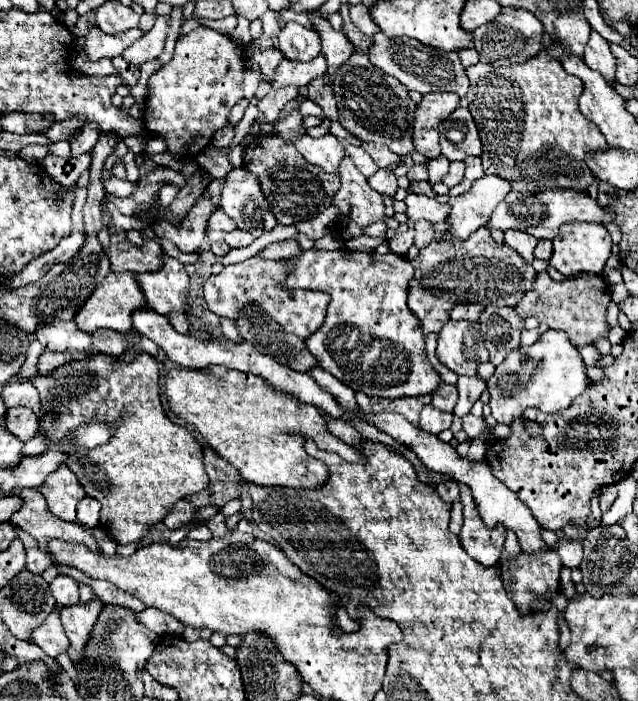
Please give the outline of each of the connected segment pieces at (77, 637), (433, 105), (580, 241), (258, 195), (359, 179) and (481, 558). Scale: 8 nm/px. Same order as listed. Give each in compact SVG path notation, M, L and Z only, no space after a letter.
M90 600L90 602L80 602L74 606L66 606L60 610L60 618L66 630L66 636L70 640L68 654L72 660L78 660L82 656L82 646L90 638L90 628L98 614L102 612L102 602L100 600Z
M430 92L422 96L422 102L416 108L414 116L414 150L424 154L428 160L440 156L438 144L438 126L458 108L458 94L450 92Z
M590 222L562 224L562 228L558 230L558 236L552 242L554 242L554 254L550 258L550 266L554 266L564 276L572 276L576 272L600 274L612 254L612 240L604 224L590 224Z
M234 168L228 174L222 186L220 208L228 212L240 230L250 232L254 238L270 232L278 224L262 194L258 176L244 168Z
M346 154L338 168L342 186L334 194L334 206L338 206L338 224L350 236L364 234L364 228L384 218L384 198L374 192L352 158Z
M466 484L458 486L460 486L460 500L464 504L464 526L460 532L460 544L476 562L480 562L484 568L490 568L500 558L506 540L506 530L486 528L486 524L482 524L482 518L478 516L474 498L470 496L470 488Z

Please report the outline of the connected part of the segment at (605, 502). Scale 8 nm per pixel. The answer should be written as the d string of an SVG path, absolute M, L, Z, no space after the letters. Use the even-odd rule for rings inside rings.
M611 484L601 488L600 508L603 513L610 508L616 497L617 497L617 488L615 484ZM608 492L612 492L612 494L608 494Z

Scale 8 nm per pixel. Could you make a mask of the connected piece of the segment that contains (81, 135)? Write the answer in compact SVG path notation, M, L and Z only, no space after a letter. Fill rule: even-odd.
M86 124L86 126L70 140L72 156L80 156L80 154L84 154L84 152L90 152L90 150L94 148L94 144L98 142L98 136L100 136L98 124Z

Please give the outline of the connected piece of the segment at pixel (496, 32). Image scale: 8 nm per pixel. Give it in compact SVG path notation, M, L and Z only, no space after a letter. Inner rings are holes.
M502 8L500 14L486 22L484 26L476 28L472 32L474 36L474 48L482 58L500 58L502 54L508 56L508 62L522 62L528 60L530 56L538 54L538 50L542 50L542 22L538 22L538 18L524 8Z

